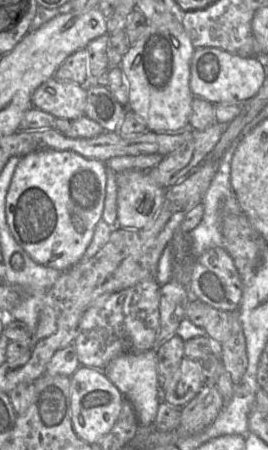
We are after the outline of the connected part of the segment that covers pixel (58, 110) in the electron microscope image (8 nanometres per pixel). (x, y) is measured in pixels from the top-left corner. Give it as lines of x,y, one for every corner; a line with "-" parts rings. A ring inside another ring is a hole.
54,77
42,83
31,96
33,107
70,121
85,115
86,99
86,86

